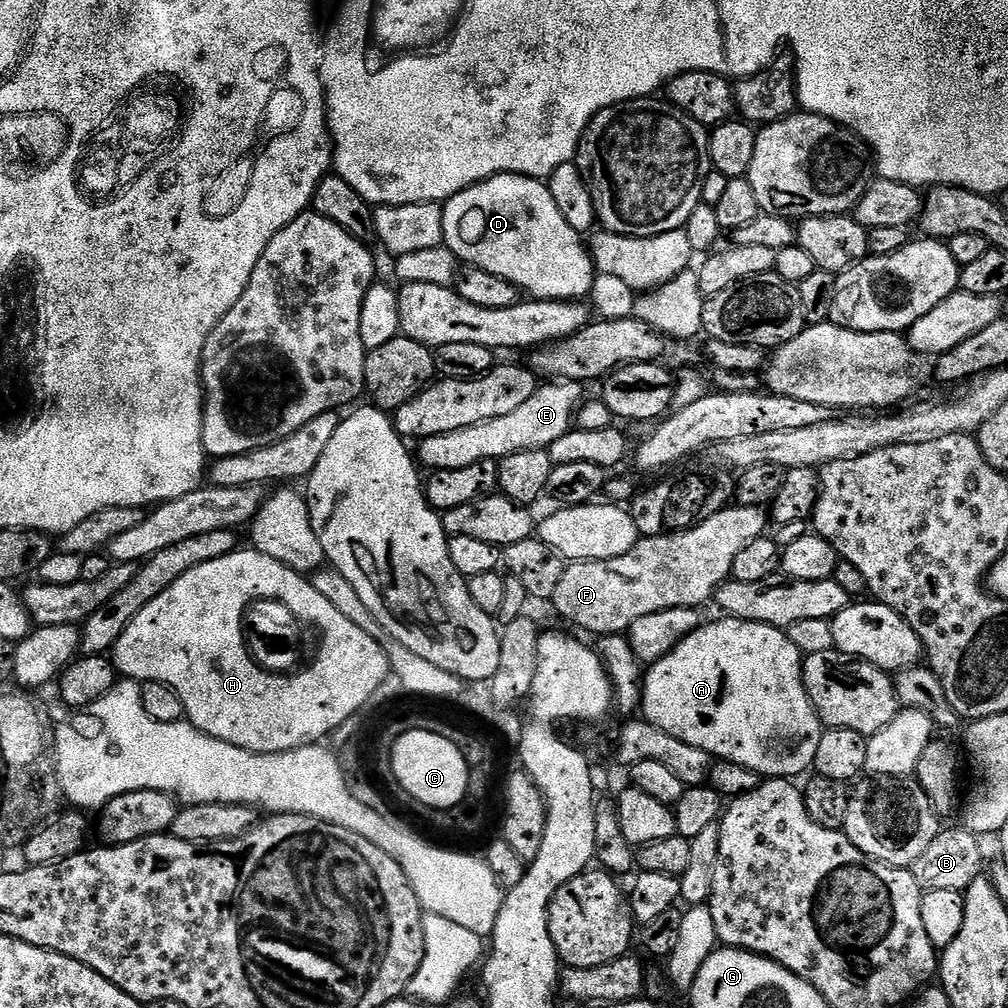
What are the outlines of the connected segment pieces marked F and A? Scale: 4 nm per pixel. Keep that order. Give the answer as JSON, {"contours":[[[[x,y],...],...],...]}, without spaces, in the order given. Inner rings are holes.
{"contours":[[[[736,504],[713,516],[705,516],[684,532],[645,536],[618,558],[577,560],[565,567],[558,590],[552,595],[551,607],[556,607],[562,619],[588,632],[597,632],[600,638],[627,633],[638,618],[658,610],[699,609],[731,577],[738,550],[765,535],[768,528],[770,516],[764,508]]],[[[724,622],[728,624],[701,623],[699,629],[691,632],[678,646],[663,656],[660,663],[651,665],[650,670],[642,676],[642,716],[650,720],[654,726],[666,730],[666,734],[674,734],[682,738],[682,742],[690,742],[708,753],[716,760],[738,762],[738,766],[746,766],[759,772],[764,778],[797,778],[812,768],[812,752],[818,750],[822,725],[814,718],[812,703],[804,691],[804,673],[798,670],[798,653],[794,642],[788,640],[787,631],[774,630],[768,624],[746,624],[743,622]]]]}

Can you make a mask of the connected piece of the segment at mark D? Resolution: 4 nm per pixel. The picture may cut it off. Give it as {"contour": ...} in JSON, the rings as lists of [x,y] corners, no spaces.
{"contour":[[[499,172],[497,176],[492,176],[489,180],[482,180],[479,184],[471,184],[466,190],[451,196],[443,205],[443,210],[444,244],[453,252],[457,261],[473,264],[490,274],[498,274],[498,278],[506,278],[506,282],[510,282],[514,287],[520,289],[521,293],[537,300],[580,300],[587,297],[592,290],[594,265],[589,249],[586,247],[581,233],[575,232],[570,226],[570,222],[566,222],[566,218],[562,218],[562,210],[558,210],[558,205],[554,203],[554,198],[543,179],[534,176],[519,176],[513,172]]]}

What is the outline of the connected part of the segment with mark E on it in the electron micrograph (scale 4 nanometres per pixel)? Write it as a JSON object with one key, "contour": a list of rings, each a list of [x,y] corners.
{"contour":[[[550,380],[541,383],[530,394],[527,402],[522,402],[510,414],[502,418],[486,418],[486,422],[474,422],[474,426],[462,426],[462,430],[450,430],[446,434],[425,436],[419,441],[418,460],[425,469],[441,472],[442,470],[462,470],[473,462],[483,460],[500,461],[518,450],[548,448],[562,434],[572,431],[576,413],[586,399],[585,385],[578,380]]]}

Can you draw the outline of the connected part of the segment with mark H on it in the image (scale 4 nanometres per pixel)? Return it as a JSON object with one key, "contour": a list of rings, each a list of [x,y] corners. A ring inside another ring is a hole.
{"contour":[[[237,550],[222,558],[214,558],[214,562],[202,562],[202,566],[194,566],[182,574],[178,582],[158,594],[158,598],[147,604],[132,619],[130,626],[126,626],[114,649],[114,663],[121,677],[171,686],[174,694],[182,698],[187,723],[200,732],[248,752],[291,752],[294,748],[315,745],[323,741],[320,740],[323,736],[324,739],[331,737],[335,728],[349,723],[356,716],[357,705],[372,692],[377,680],[389,679],[388,654],[381,641],[354,626],[346,614],[338,614],[334,605],[314,590],[305,573],[296,572],[261,552],[247,551]],[[251,596],[280,596],[280,600],[292,604],[300,616],[315,621],[323,645],[320,663],[295,679],[272,679],[253,668],[244,648],[240,648],[240,608],[244,608],[244,600]]]}

